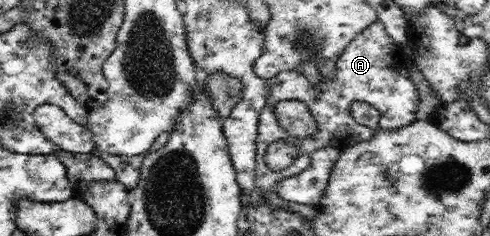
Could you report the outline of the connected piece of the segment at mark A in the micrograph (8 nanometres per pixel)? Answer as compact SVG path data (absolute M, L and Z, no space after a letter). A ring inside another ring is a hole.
M379 20L364 27L362 33L356 36L335 62L335 76L331 80L323 77L326 81L321 86L313 86L303 74L295 69L280 71L276 77L267 80L269 96L260 113L255 143L257 164L254 184L258 197L277 200L277 191L275 191L277 183L304 171L304 168L310 165L312 153L317 149L334 147L344 151L358 142L371 140L378 128L380 130L397 130L412 125L416 121L418 92L416 84L410 76L410 71L401 66L401 61L404 58L402 48L394 44L394 40L386 33L384 24ZM289 99L302 101L311 110L314 120L318 123L318 131L314 135L310 135L306 139L295 138L280 127L276 116L274 116L274 109L279 101ZM354 101L366 101L380 111L380 122L376 129L356 123L351 115L350 106ZM274 141L287 141L299 147L299 156L286 169L274 171L268 167L264 160L266 147Z

